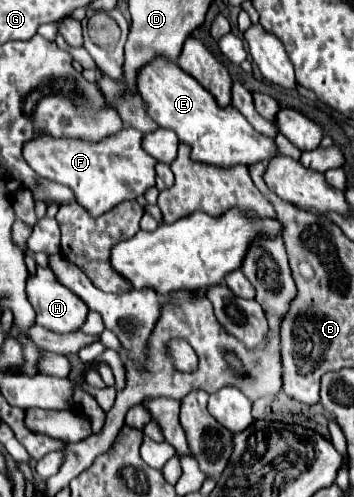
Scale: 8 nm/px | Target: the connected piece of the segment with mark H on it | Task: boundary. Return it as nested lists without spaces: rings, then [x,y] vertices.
[[[37,266],[35,274],[33,276],[27,276],[27,298],[35,310],[35,322],[51,332],[59,332],[59,334],[65,334],[65,332],[75,332],[79,330],[79,326],[85,322],[85,316],[87,316],[87,306],[81,298],[77,298],[77,294],[73,294],[69,288],[61,286],[53,274],[53,270],[49,268],[41,268]]]

